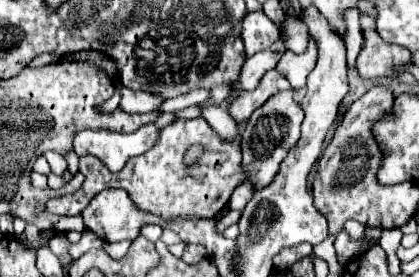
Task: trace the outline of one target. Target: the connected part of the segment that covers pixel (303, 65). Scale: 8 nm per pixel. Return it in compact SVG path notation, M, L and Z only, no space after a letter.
M309 42L309 48L305 54L299 54L295 58L281 58L277 68L287 80L291 82L293 90L303 90L306 87L309 72L315 67L315 44Z

